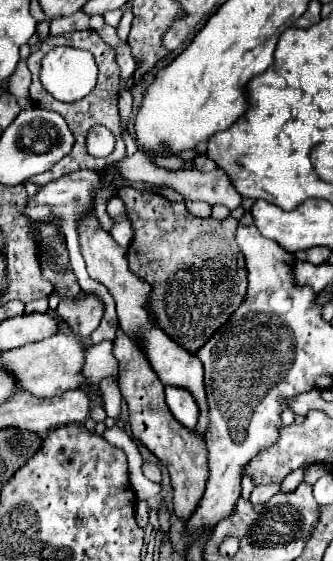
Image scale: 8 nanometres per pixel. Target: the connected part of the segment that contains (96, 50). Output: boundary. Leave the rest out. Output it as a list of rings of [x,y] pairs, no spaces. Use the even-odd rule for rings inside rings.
[[[82,30],[82,32],[68,32],[66,36],[48,36],[42,40],[40,44],[40,50],[38,52],[32,52],[28,56],[28,68],[32,72],[32,84],[30,84],[30,98],[34,100],[34,104],[38,108],[44,108],[44,110],[54,110],[58,112],[70,126],[76,142],[72,146],[72,152],[66,156],[66,158],[88,158],[88,168],[96,168],[96,170],[102,170],[106,168],[112,160],[94,160],[88,152],[86,152],[86,146],[84,146],[84,138],[86,138],[86,132],[90,130],[90,126],[96,126],[96,124],[102,124],[106,126],[108,130],[112,130],[114,138],[116,138],[116,150],[114,150],[114,160],[122,160],[124,158],[124,152],[126,152],[126,146],[124,146],[124,138],[122,138],[122,132],[120,132],[120,116],[118,116],[118,108],[116,108],[116,100],[118,100],[118,64],[116,64],[116,58],[114,58],[114,50],[94,32],[94,30]],[[56,46],[72,46],[72,48],[82,48],[82,50],[88,50],[94,54],[96,58],[96,64],[98,64],[98,84],[96,88],[82,100],[74,102],[74,104],[62,104],[58,100],[54,100],[46,90],[44,86],[40,84],[40,62],[42,58]]]

